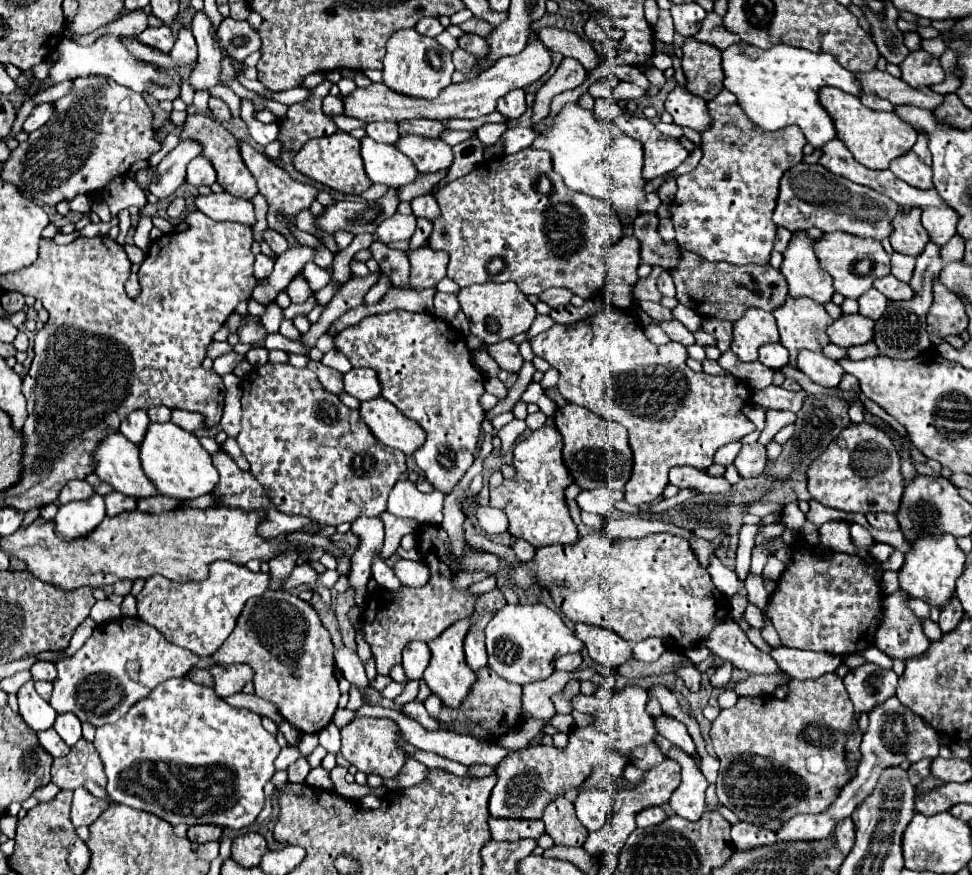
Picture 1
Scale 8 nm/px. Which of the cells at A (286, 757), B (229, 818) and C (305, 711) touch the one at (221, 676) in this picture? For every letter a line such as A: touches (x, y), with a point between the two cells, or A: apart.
A: apart
B: touches (216, 694)
C: touches (238, 663)

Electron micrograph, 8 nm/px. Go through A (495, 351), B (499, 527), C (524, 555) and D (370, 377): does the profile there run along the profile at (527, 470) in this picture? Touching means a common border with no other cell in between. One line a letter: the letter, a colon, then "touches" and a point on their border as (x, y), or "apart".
A: apart
B: touches (502, 511)
C: touches (528, 542)
D: apart

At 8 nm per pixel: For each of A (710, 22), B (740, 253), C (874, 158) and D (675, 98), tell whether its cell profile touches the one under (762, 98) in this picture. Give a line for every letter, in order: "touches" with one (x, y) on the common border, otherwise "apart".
A: touches (731, 45)
B: touches (759, 125)
C: touches (834, 87)
D: apart

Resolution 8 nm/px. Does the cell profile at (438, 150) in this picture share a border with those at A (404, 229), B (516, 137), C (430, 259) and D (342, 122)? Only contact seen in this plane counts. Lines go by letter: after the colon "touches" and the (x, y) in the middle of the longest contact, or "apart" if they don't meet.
A: apart
B: apart
C: apart
D: apart

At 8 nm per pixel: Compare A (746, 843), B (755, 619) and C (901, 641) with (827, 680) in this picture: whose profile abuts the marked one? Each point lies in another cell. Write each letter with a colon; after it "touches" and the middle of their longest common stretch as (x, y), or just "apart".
A: touches (750, 822)
B: apart
C: apart

